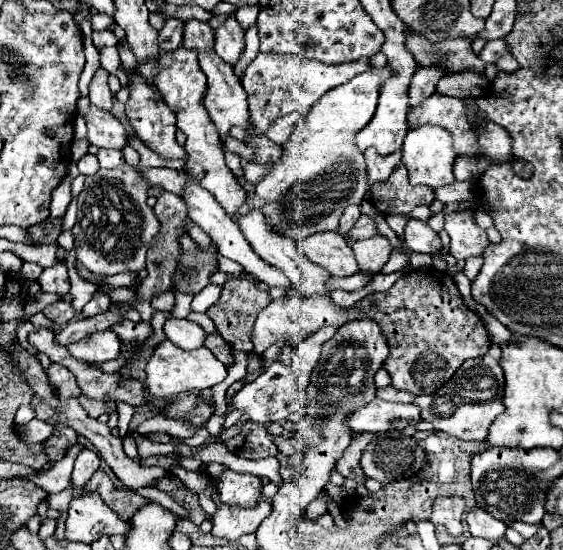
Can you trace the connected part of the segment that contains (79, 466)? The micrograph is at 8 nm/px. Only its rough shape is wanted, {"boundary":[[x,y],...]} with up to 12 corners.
{"boundary":[[83,449],[73,467],[73,497],[85,495],[85,485],[97,469],[99,455]]}

